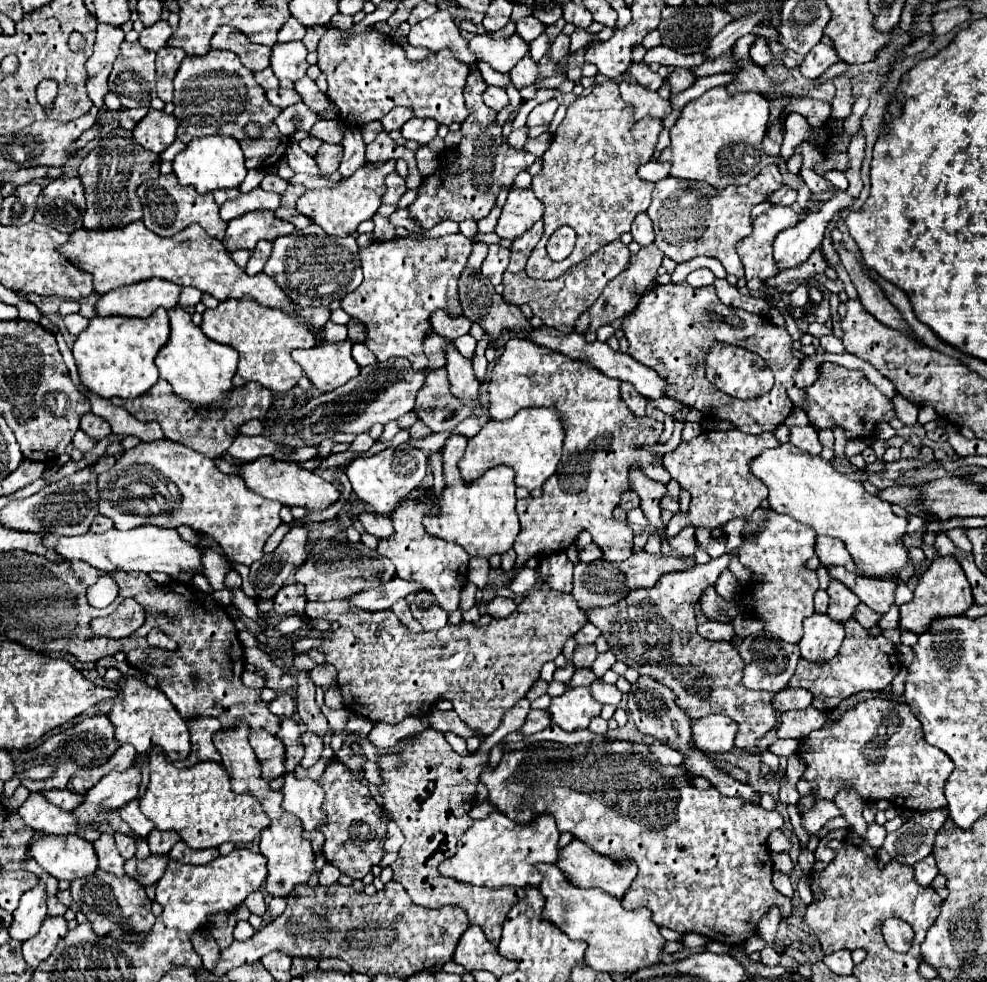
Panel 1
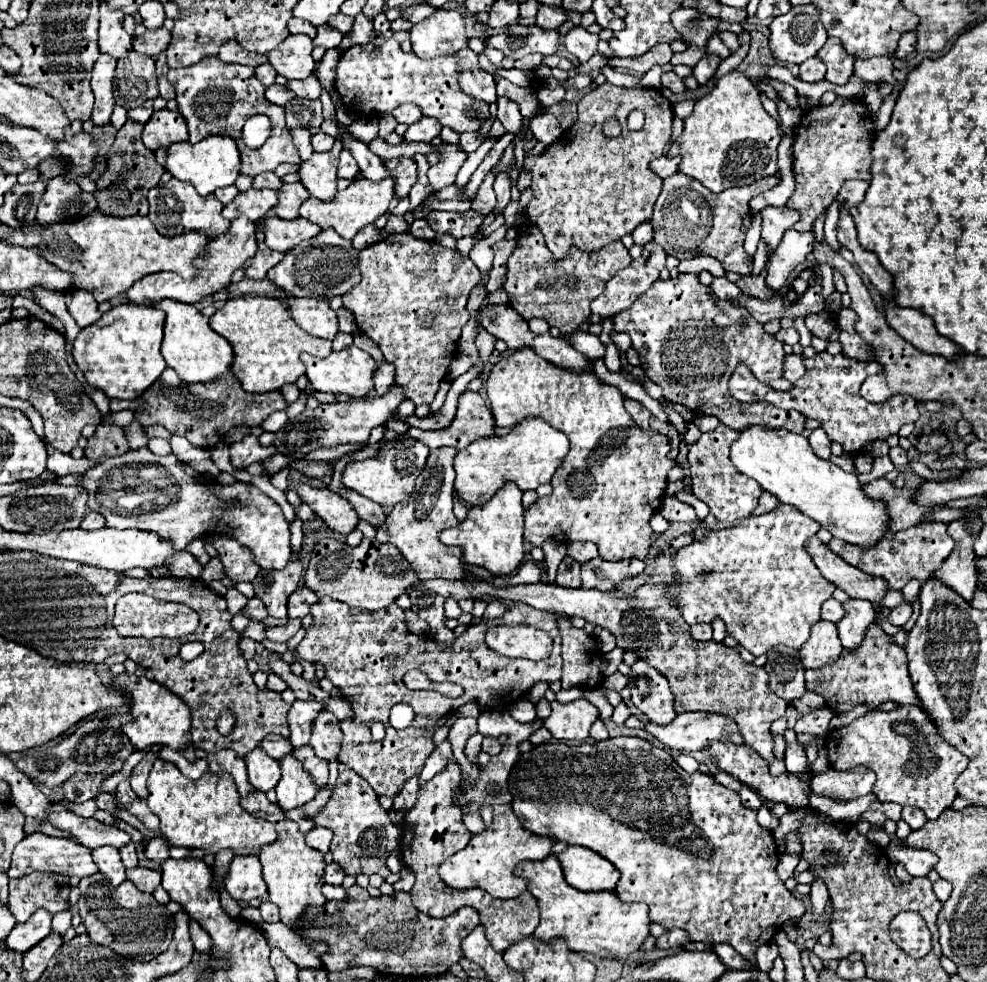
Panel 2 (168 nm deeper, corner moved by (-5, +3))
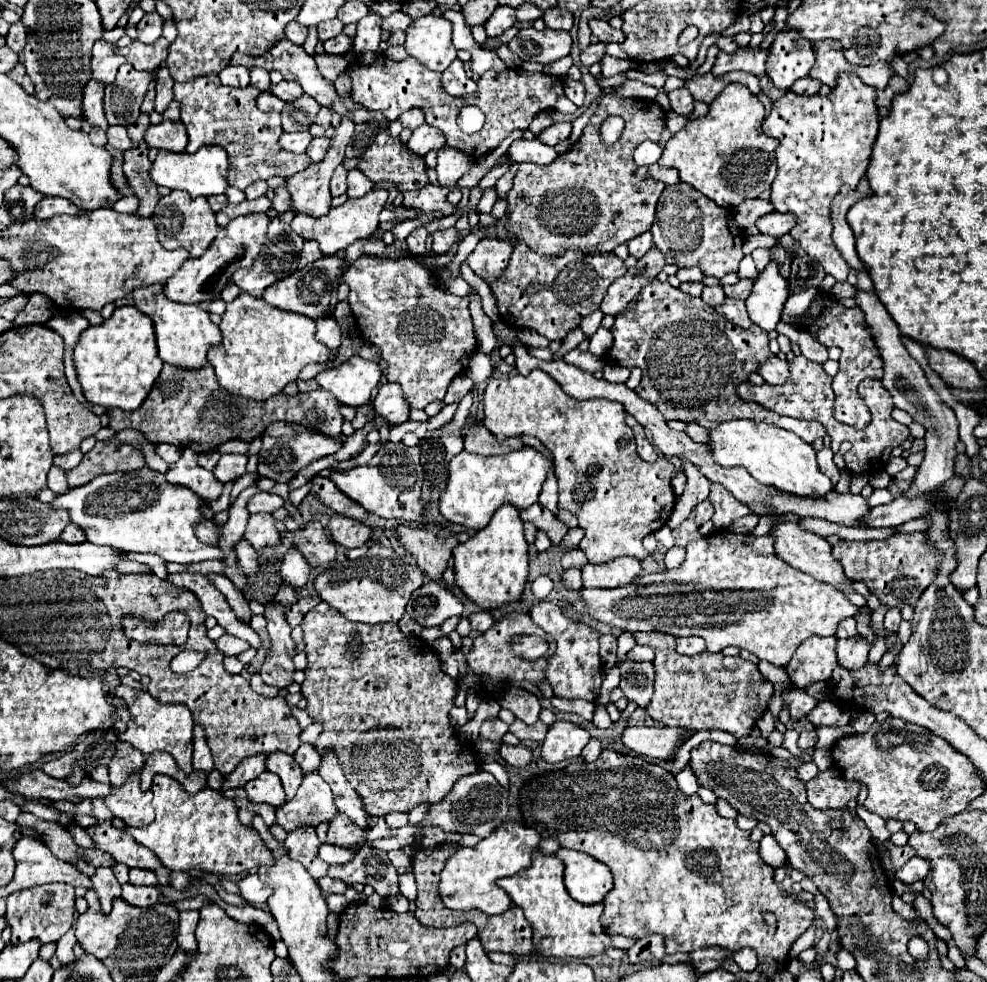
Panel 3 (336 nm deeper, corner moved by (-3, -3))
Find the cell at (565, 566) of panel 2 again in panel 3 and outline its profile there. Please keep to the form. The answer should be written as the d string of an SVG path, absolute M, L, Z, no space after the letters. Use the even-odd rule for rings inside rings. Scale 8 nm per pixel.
M567 569L563 573L563 583L569 587L569 589L581 589L583 583L581 583L581 569Z

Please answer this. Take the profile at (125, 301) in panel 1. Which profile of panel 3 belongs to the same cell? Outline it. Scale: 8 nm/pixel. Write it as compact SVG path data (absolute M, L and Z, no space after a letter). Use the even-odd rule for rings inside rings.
M265 213L245 215L245 217L233 219L217 235L217 239L211 243L211 247L205 251L203 257L199 257L199 259L187 259L179 267L179 271L167 281L165 295L171 301L177 301L177 303L209 303L215 297L219 297L221 291L225 289L225 285L229 283L231 275L239 267L251 267L253 265L255 257L259 255L259 251L263 247L269 223L271 223L271 217L265 215Z

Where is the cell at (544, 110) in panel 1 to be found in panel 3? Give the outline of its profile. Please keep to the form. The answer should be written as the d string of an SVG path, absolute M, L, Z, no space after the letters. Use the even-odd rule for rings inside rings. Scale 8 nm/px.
M555 123L549 129L545 129L539 135L539 139L543 143L547 143L547 145L557 145L557 143L561 143L561 141L565 141L565 139L571 137L571 129L573 129L571 123Z

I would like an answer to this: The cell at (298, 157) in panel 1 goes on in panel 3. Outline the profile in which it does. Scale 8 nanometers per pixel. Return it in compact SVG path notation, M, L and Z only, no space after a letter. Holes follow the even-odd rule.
M303 131L303 133L283 133L281 139L279 139L281 147L291 151L291 153L305 153L309 141L311 141L309 131Z

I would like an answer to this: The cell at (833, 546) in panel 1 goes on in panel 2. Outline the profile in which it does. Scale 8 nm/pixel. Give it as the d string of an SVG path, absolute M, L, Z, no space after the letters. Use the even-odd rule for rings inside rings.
M925 521L923 525L917 525L917 527L911 527L911 529L905 529L905 531L887 533L869 551L863 551L855 545L847 545L845 541L839 541L839 539L831 539L829 549L833 553L837 553L839 557L843 557L845 561L849 561L851 565L859 567L861 571L887 579L891 589L903 589L903 585L913 577L917 577L919 581L927 581L929 575L935 569L939 569L943 559L953 551L953 539L947 535L947 525L945 523Z

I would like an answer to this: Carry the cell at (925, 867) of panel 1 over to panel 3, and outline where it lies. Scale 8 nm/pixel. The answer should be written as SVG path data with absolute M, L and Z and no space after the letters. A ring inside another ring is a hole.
M913 857L895 873L895 877L901 879L903 883L915 883L923 881L927 873L929 873L929 863L925 863L925 859L921 857Z

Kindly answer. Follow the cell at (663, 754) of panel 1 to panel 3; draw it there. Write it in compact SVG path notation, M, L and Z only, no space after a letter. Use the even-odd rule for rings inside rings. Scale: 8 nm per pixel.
M686 766L675 776L675 779L679 789L685 793L685 797L689 797L689 795L697 792L699 785L691 767Z

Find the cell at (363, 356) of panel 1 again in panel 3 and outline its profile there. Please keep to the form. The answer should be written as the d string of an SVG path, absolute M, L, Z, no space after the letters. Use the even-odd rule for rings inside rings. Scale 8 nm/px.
M385 383L373 401L377 415L381 415L389 425L405 423L409 419L411 407L403 397L405 395L397 383Z

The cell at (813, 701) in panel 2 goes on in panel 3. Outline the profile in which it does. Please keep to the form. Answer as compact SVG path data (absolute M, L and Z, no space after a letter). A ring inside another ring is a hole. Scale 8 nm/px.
M821 701L811 713L809 713L809 721L815 725L815 727L843 727L847 725L851 719L849 711L845 711L843 707L837 707L835 703L831 701Z

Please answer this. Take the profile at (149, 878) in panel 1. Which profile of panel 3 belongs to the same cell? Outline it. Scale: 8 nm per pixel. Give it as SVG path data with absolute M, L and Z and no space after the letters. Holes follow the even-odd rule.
M125 883L121 899L125 899L135 907L151 907L159 901L159 891L157 887L137 887L137 885Z

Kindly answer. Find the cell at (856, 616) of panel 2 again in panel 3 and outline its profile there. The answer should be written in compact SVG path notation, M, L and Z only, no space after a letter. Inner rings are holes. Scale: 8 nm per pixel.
M861 637L853 639L839 639L837 641L837 659L839 665L853 671L861 669L867 663L867 653L869 653L869 641Z

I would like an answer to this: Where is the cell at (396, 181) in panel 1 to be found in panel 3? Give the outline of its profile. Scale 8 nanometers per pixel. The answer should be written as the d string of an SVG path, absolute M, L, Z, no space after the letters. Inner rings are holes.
M383 127L379 131L379 135L375 137L373 145L361 155L357 169L361 173L365 173L373 183L381 183L381 181L391 181L397 185L397 189L401 191L411 191L411 189L421 189L429 183L427 179L427 165L423 161L423 157L415 155L413 151L409 151L405 147L405 143L401 139L393 139L389 135L389 129Z

